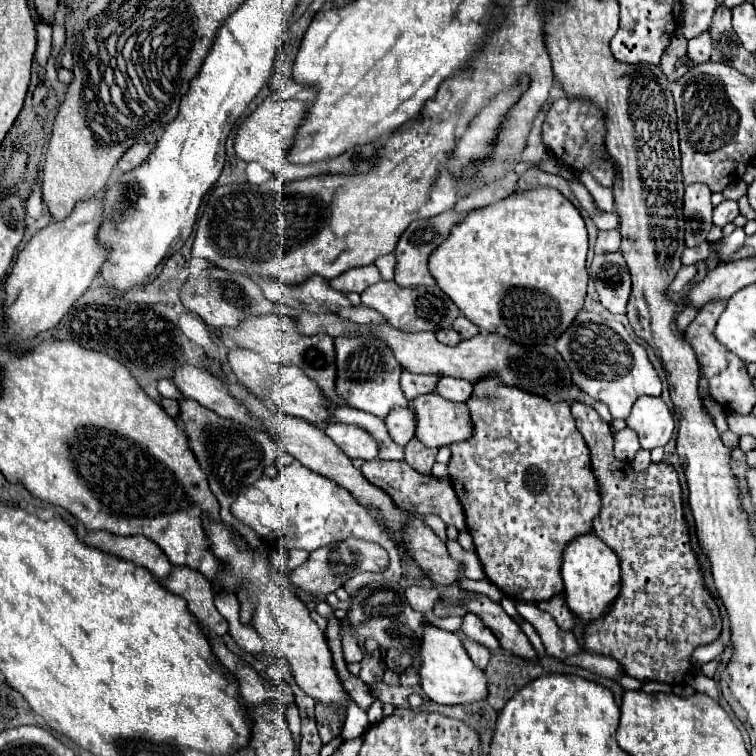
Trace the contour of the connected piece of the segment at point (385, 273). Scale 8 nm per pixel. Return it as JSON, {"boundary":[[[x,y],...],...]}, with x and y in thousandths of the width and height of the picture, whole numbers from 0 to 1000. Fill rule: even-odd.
{"boundary":[[[519,336],[497,341],[495,349],[497,349],[497,354],[503,357],[505,370],[519,370],[519,368],[521,368],[521,339],[519,339]]]}

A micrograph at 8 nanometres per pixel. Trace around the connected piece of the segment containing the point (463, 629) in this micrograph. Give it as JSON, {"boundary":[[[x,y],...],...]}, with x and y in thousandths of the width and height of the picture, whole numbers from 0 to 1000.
{"boundary":[[[616,812],[611,815],[611,828],[608,828],[608,839],[614,844],[619,844],[622,849],[630,849],[635,854],[643,854],[646,860],[656,860],[661,857],[659,847],[646,836],[646,831],[638,825],[638,820],[630,812]]]}

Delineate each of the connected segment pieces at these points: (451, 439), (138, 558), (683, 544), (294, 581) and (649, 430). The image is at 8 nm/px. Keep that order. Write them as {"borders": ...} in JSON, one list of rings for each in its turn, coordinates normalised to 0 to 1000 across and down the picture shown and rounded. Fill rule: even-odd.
{"borders":[[[[577,519],[550,524],[542,534],[550,548],[550,579],[569,593],[595,590],[624,574],[619,540],[587,529]]],[[[130,701],[130,704],[116,704],[111,717],[116,722],[146,730],[156,738],[172,741],[180,749],[198,754],[206,765],[217,765],[228,754],[228,746],[220,738],[220,733],[201,714],[190,709],[153,709],[153,706]]],[[[757,532],[757,548],[762,553],[765,571],[770,574],[783,608],[783,622],[794,643],[796,672],[786,685],[786,706],[796,712],[820,741],[823,778],[817,791],[807,799],[804,810],[783,823],[772,825],[772,857],[783,865],[815,870],[828,892],[844,899],[868,899],[886,907],[902,905],[905,894],[913,892],[913,868],[918,857],[944,849],[952,839],[952,810],[931,778],[918,733],[910,722],[910,696],[902,675],[902,648],[892,619],[884,611],[862,614],[854,624],[841,624],[831,611],[820,611],[810,598],[807,561],[794,548],[770,532]]],[[[455,714],[450,720],[437,720],[437,725],[421,725],[418,730],[413,730],[410,738],[399,749],[384,754],[378,767],[386,778],[397,778],[407,786],[434,788],[444,778],[450,778],[460,767],[460,762],[466,765],[484,754],[505,757],[508,751],[513,751],[513,733],[508,730],[508,725],[479,717],[479,714]]],[[[847,524],[828,553],[833,569],[844,574],[847,590],[852,595],[865,595],[881,590],[892,571],[892,553],[876,526]]]]}

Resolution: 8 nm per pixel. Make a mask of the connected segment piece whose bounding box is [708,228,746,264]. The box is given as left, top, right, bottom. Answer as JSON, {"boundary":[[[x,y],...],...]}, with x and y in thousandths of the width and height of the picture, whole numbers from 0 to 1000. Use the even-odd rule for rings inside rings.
{"boundary":[[[974,302],[968,310],[958,312],[950,320],[939,320],[939,339],[947,339],[952,349],[966,347],[966,339],[971,339],[987,320],[987,310],[981,302]]]}

